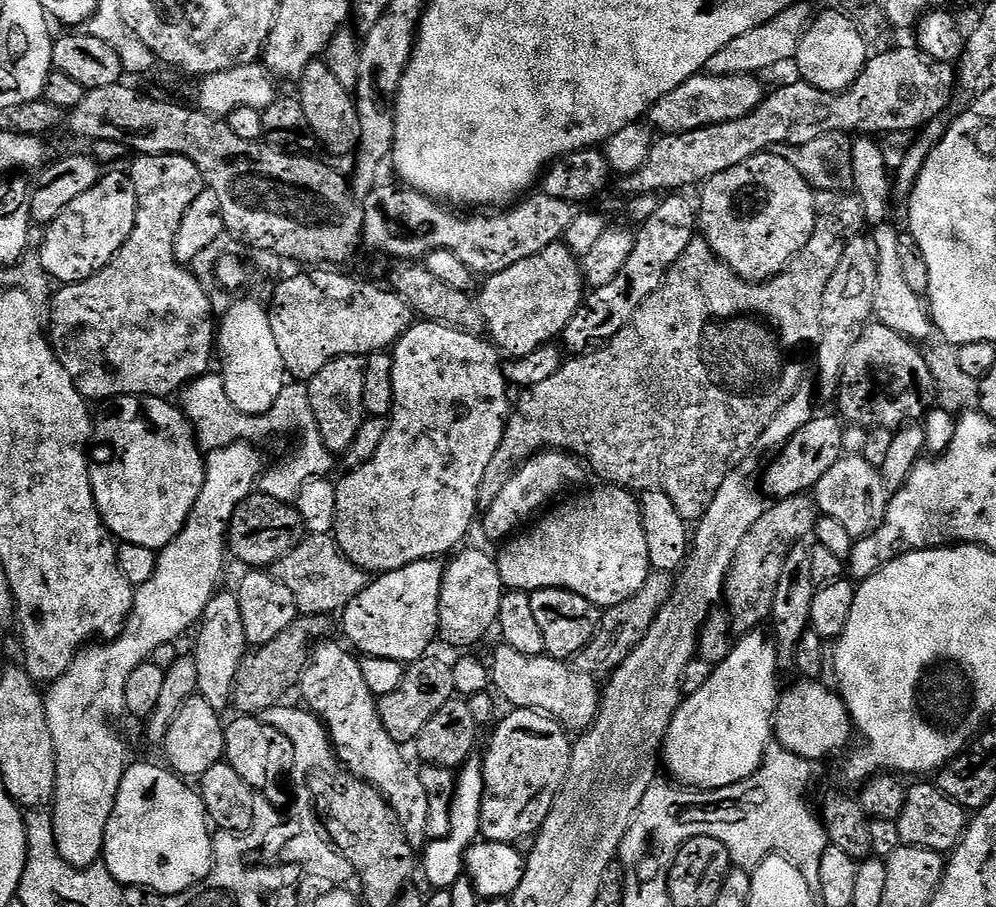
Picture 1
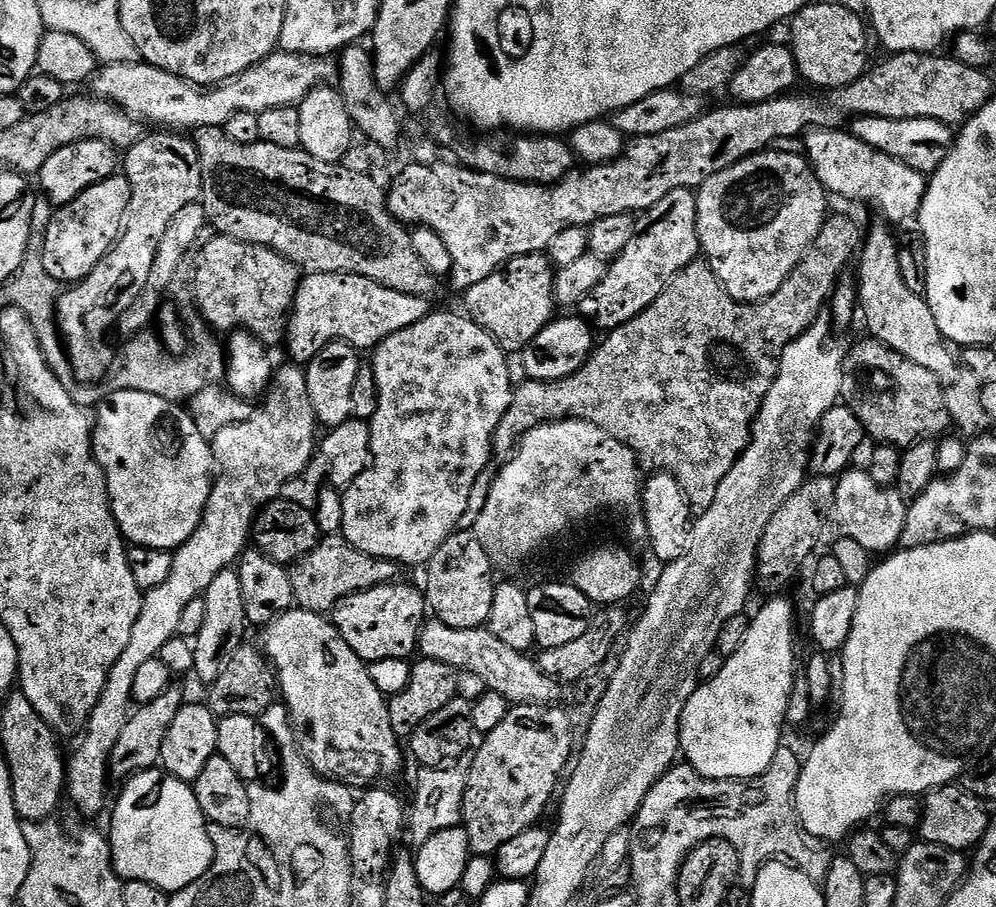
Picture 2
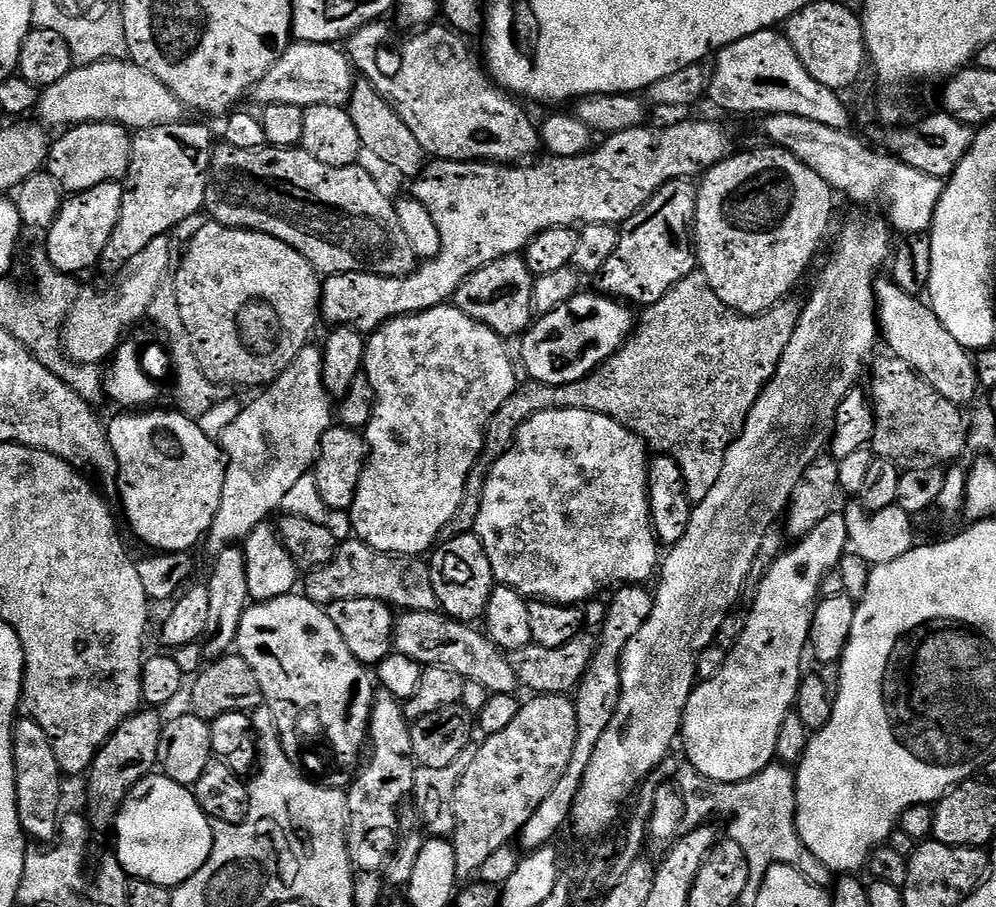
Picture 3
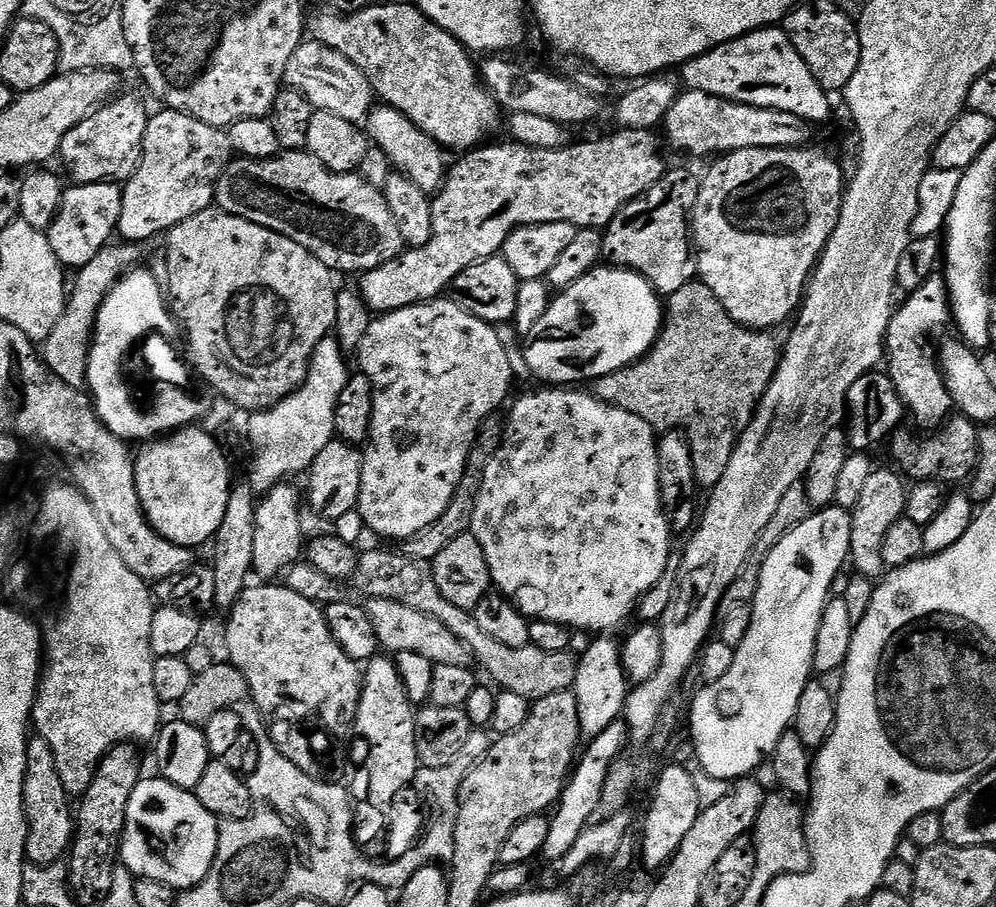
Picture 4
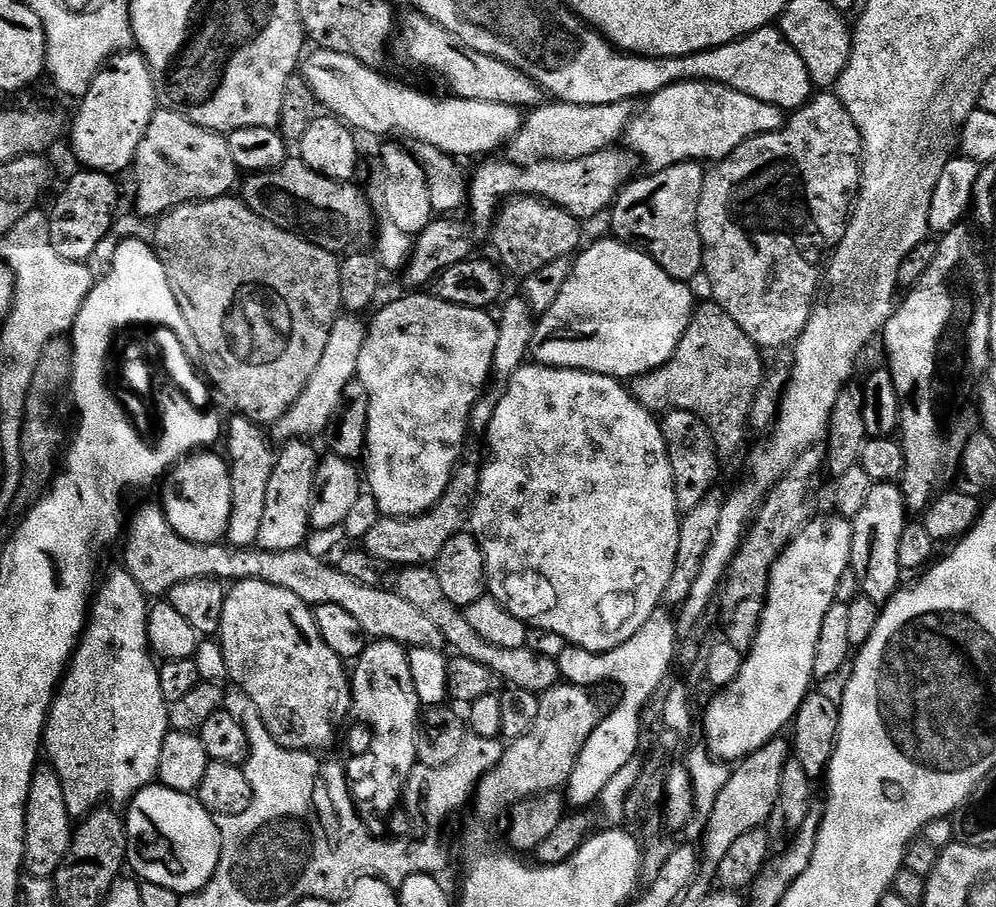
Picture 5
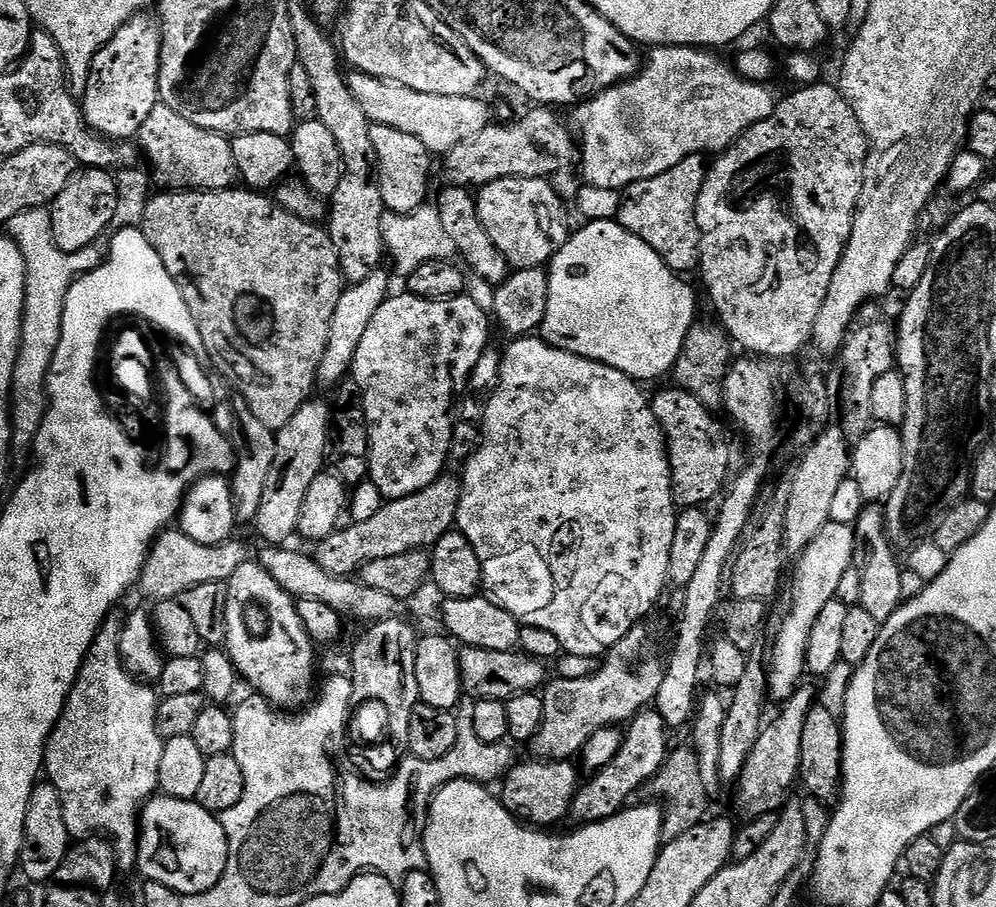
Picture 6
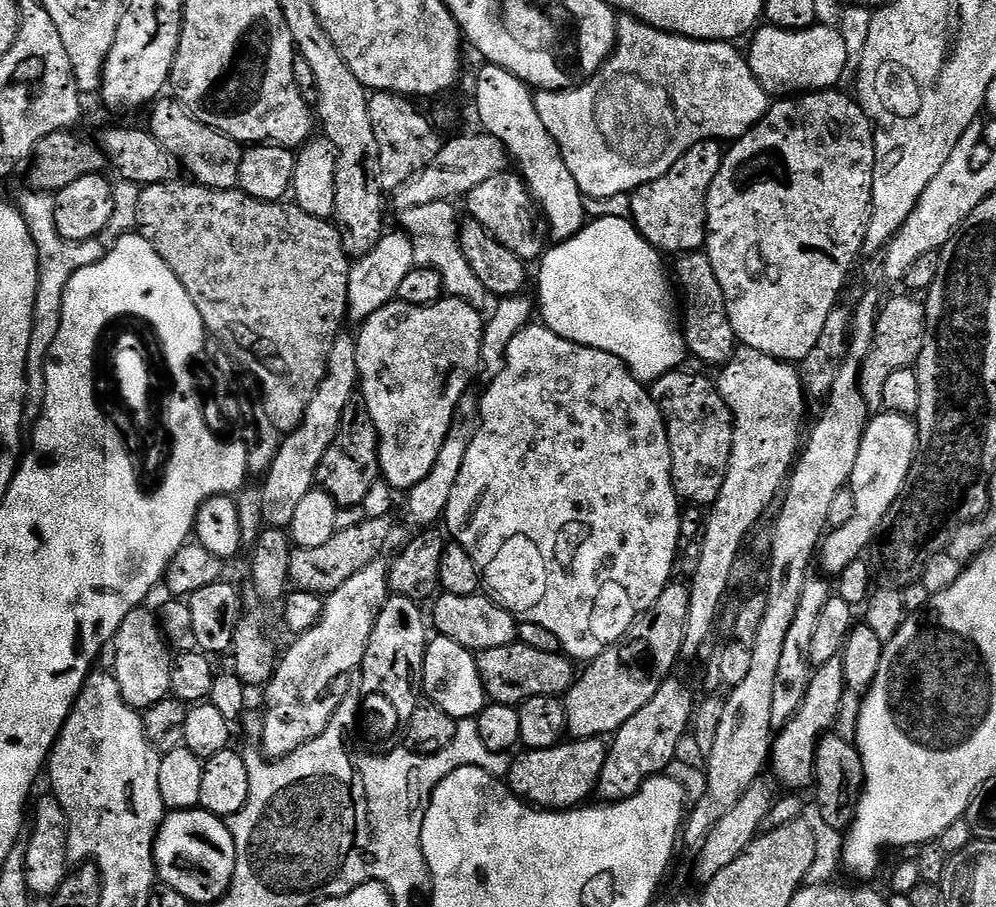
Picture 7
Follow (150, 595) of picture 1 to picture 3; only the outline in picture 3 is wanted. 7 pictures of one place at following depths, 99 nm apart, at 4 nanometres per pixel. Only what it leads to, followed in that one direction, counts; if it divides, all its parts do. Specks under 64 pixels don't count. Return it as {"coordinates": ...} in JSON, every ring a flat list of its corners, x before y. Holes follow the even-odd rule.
{"coordinates":[[309,346,301,350,298,358,290,362,289,368,257,395,261,395,257,400,241,407,238,418,234,418,234,422,230,422,220,435,219,443,222,445,228,469,226,482,222,486,222,502,218,502,218,514,214,514,212,528,206,537,206,544,212,550,243,542,259,524,271,517,268,516,271,512,279,513,283,509,286,494,294,490,294,482,303,480,306,473,313,471,316,457,320,454,322,434,326,434,326,430,334,424,334,400,328,395,324,385,323,365,324,354,319,347]]}

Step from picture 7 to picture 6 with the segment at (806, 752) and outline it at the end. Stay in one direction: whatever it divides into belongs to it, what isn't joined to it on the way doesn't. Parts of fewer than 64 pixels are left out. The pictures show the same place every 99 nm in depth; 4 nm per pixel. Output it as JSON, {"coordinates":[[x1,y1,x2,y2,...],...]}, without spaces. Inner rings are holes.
{"coordinates":[[797,687,792,699,781,707,784,709,773,718,772,724,770,720,761,727,754,750,746,760,746,766,738,781,740,789,736,792,736,800,749,812,749,817,779,813,790,799,788,791,794,786,797,787,802,762,802,734,806,730,806,720,818,700,815,687,804,687]]}

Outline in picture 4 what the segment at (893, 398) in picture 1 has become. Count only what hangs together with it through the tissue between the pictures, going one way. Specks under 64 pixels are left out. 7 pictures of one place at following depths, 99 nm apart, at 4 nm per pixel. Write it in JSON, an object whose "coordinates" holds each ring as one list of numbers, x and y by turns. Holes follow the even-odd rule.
{"coordinates":[[956,414,943,425,942,430,933,431,923,440,915,431,904,432,897,430,890,437,892,444,892,456,896,459,895,467,909,481,939,480,945,486,960,486,963,482,971,481,973,472,976,471,976,457,980,455,978,450,978,438,980,437,977,425,967,417]]}

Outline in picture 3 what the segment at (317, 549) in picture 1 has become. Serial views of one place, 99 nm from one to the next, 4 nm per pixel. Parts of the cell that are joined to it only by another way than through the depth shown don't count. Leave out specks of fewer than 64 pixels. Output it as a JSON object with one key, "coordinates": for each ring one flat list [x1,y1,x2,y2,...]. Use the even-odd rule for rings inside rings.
{"coordinates":[[355,538,343,541,336,549,336,557,326,566,313,568,307,573,302,592,321,606,343,600,370,598,404,612,435,612,440,607,438,594,434,594,434,578,427,559,391,556]]}

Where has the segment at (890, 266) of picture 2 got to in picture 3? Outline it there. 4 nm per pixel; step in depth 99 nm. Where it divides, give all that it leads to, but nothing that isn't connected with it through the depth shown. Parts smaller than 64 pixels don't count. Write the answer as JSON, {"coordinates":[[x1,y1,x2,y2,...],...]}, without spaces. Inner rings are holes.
{"coordinates":[[890,278,877,279,876,319,879,335,889,346,887,349,930,382,947,401,966,406,975,398,976,392,979,393,973,355,955,341,954,334,942,326,938,314,934,314,920,296,906,294,906,290]]}

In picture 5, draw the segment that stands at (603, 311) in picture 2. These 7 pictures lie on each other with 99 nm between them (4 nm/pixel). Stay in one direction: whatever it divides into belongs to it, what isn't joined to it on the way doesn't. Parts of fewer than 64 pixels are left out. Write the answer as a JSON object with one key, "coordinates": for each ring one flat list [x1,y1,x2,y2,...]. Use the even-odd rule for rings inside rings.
{"coordinates":[[687,160,648,175,652,176,641,175,621,188,616,203,610,209,611,235,633,248,639,248,641,252,646,252,654,262,658,262,662,270,666,270,666,274,670,274,670,278,692,282,696,275,701,275,704,267,704,243,700,241,700,228,696,223,698,202,702,198,702,186,706,175,705,165,695,160]]}

